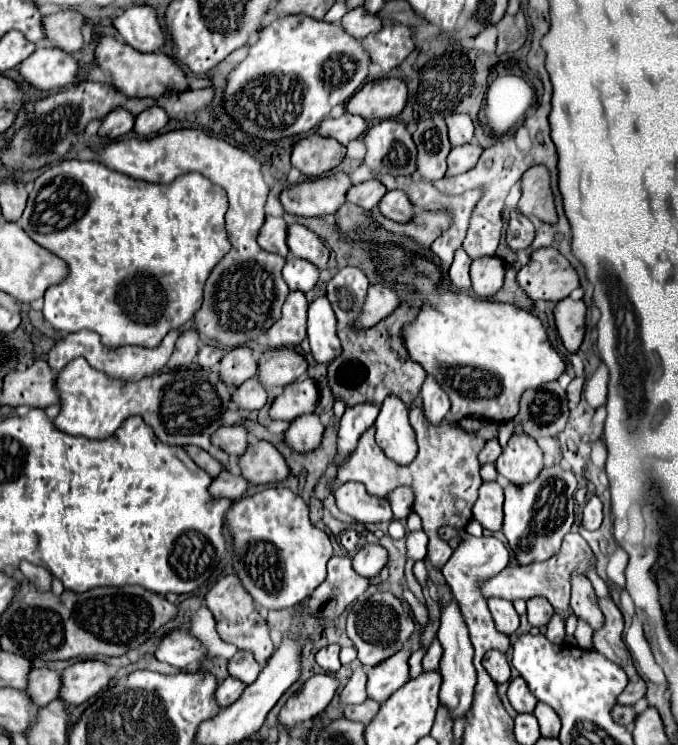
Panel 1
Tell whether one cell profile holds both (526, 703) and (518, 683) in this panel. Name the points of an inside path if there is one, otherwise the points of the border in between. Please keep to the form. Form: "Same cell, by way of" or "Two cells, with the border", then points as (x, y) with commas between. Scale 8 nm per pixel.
Same cell, by way of (528, 708), (521, 708), (514, 690)

